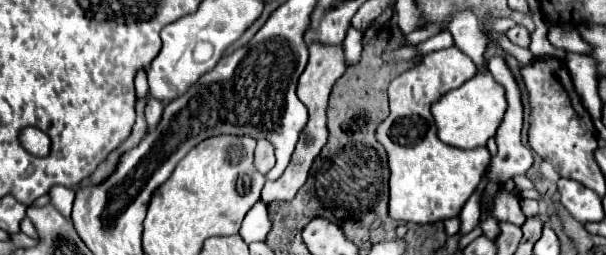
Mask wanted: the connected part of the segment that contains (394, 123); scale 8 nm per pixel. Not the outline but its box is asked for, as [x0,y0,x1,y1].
[377,47,491,223]

